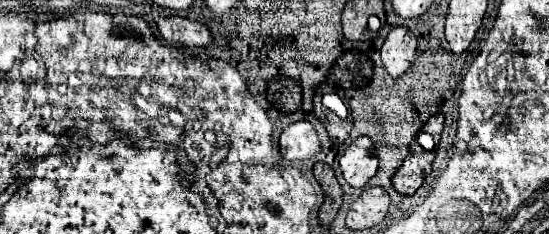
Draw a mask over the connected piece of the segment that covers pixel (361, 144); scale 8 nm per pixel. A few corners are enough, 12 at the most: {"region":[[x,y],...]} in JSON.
{"region":[[368,136],[354,140],[340,158],[344,180],[362,188],[378,172]]}

